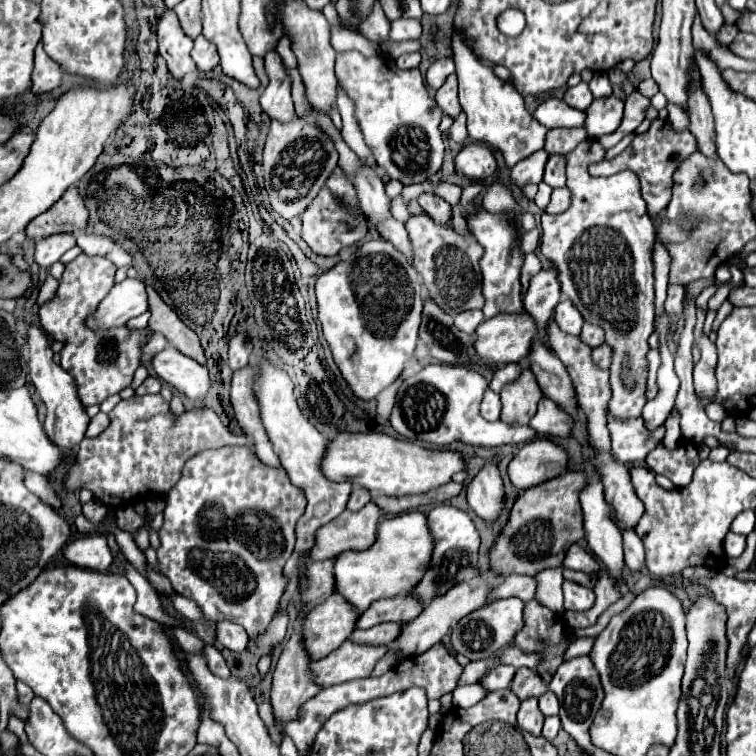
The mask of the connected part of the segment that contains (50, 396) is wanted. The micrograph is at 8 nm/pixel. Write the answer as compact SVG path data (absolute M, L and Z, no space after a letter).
M36 323L28 325L28 335L26 335L26 345L28 345L28 355L30 355L30 379L42 399L42 403L46 405L46 419L44 419L44 431L48 435L48 439L58 445L64 451L76 451L80 441L86 435L90 417L86 415L84 407L80 405L80 399L76 395L76 385L72 381L72 377L52 361L52 347L50 347L50 339L44 333L44 329Z

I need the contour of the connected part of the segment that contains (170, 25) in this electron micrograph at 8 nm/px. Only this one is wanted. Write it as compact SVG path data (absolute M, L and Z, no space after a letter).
M164 9L158 15L158 45L160 55L166 59L174 79L182 79L196 69L190 57L192 39L182 31L178 17L172 9Z

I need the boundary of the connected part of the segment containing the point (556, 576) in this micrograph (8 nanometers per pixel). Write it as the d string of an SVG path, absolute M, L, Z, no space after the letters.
M564 567L556 569L544 569L542 573L536 575L538 581L538 593L536 599L544 605L548 605L554 613L564 613L562 607L562 583L564 583Z

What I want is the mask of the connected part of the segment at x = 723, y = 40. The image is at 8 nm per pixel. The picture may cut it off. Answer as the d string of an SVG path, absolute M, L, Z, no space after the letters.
M736 24L733 25L724 25L720 29L720 33L716 36L716 39L719 43L723 45L729 45L735 39L736 35L739 33L739 28Z

